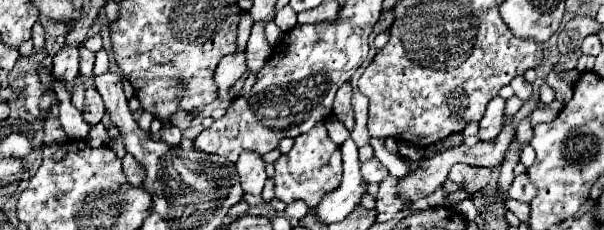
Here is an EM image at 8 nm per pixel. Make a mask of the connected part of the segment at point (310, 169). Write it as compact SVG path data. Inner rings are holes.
M318 122L310 132L300 134L294 140L294 146L290 152L282 154L274 162L276 170L276 198L282 202L294 202L294 200L304 200L310 208L320 202L320 198L340 186L342 182L342 156L340 148L328 138L328 132L324 128L324 122Z

